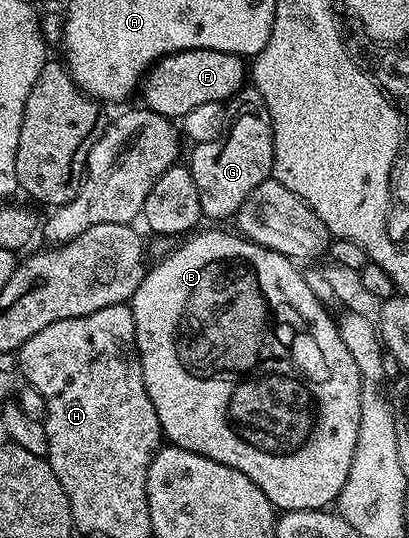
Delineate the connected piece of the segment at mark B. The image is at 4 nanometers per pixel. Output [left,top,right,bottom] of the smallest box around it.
[129,231,361,512]

